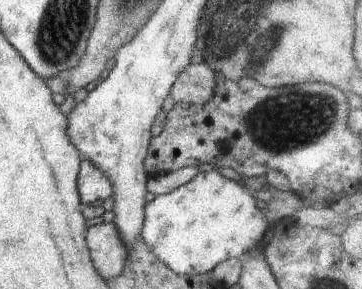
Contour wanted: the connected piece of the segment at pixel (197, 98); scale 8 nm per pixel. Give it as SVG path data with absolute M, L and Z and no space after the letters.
M189 63L177 76L169 96L176 101L202 105L216 93L216 74L205 63Z

